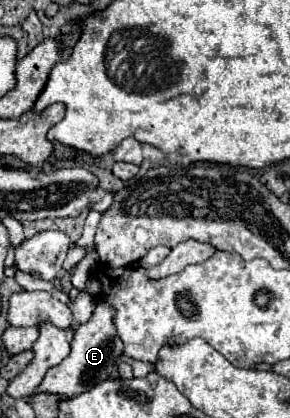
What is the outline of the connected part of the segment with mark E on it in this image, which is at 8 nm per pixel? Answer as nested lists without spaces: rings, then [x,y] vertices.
[[[104,300],[96,302],[96,308],[90,320],[84,324],[78,324],[74,330],[70,356],[46,372],[42,384],[36,388],[36,394],[56,394],[62,398],[72,398],[72,396],[80,396],[82,392],[92,390],[96,384],[102,384],[104,380],[110,378],[120,356],[124,354],[124,342],[118,336],[114,314],[116,310],[112,304]]]

